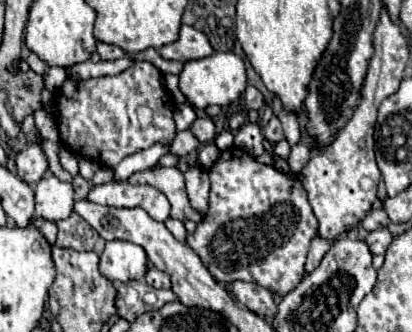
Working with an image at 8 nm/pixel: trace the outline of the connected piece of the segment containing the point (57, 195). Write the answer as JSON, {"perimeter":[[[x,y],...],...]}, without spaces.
{"perimeter":[[[51,172],[45,174],[35,186],[35,216],[43,220],[63,220],[73,212],[73,186],[61,182]]]}

